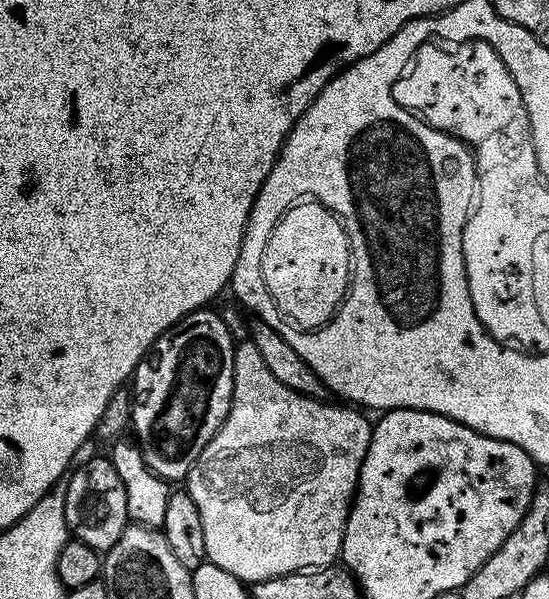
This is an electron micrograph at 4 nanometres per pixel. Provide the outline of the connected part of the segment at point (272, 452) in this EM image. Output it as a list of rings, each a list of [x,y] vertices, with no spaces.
[[[251,342],[236,344],[234,354],[234,390],[232,405],[222,422],[222,426],[210,438],[210,442],[198,454],[194,466],[186,477],[186,491],[194,498],[194,506],[198,506],[198,514],[202,514],[202,530],[206,533],[207,563],[218,566],[245,582],[269,580],[275,576],[285,576],[291,572],[302,572],[313,568],[326,568],[340,560],[340,547],[344,541],[344,527],[348,521],[350,501],[355,497],[356,484],[360,480],[360,467],[366,458],[366,450],[370,446],[372,424],[363,411],[340,402],[328,404],[324,400],[313,400],[311,396],[303,396],[290,386],[282,386],[266,366],[258,346]]]

